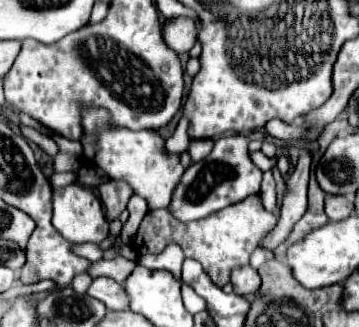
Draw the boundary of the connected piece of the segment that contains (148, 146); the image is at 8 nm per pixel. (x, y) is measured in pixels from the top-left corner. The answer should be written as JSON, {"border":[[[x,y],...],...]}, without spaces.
{"border":[[[86,110],[84,112],[84,160],[88,164],[98,166],[114,180],[124,180],[132,186],[134,194],[142,196],[148,202],[148,210],[166,208],[170,204],[172,192],[180,182],[184,168],[178,160],[178,154],[164,154],[164,140],[154,130],[128,130],[128,128],[114,128],[110,124],[110,114],[106,110]]]}

